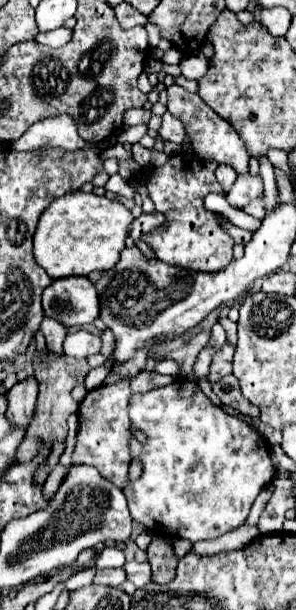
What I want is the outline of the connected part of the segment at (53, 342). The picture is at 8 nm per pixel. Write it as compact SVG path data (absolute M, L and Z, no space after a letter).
M45 318L43 324L41 324L41 332L43 332L45 340L47 340L49 352L53 352L57 358L63 358L63 348L61 348L61 344L63 344L63 340L65 340L65 336L67 336L67 328L65 328L63 324L55 322L55 320Z

